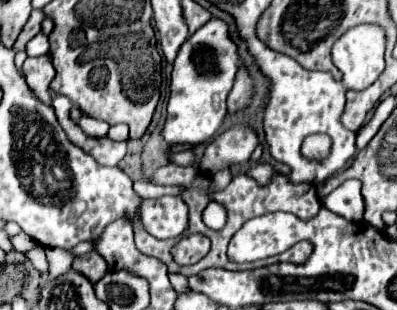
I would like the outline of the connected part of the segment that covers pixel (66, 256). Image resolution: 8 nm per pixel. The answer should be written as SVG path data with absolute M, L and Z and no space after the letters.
M46 248L46 256L50 260L50 274L60 276L72 268L74 254L64 248Z

